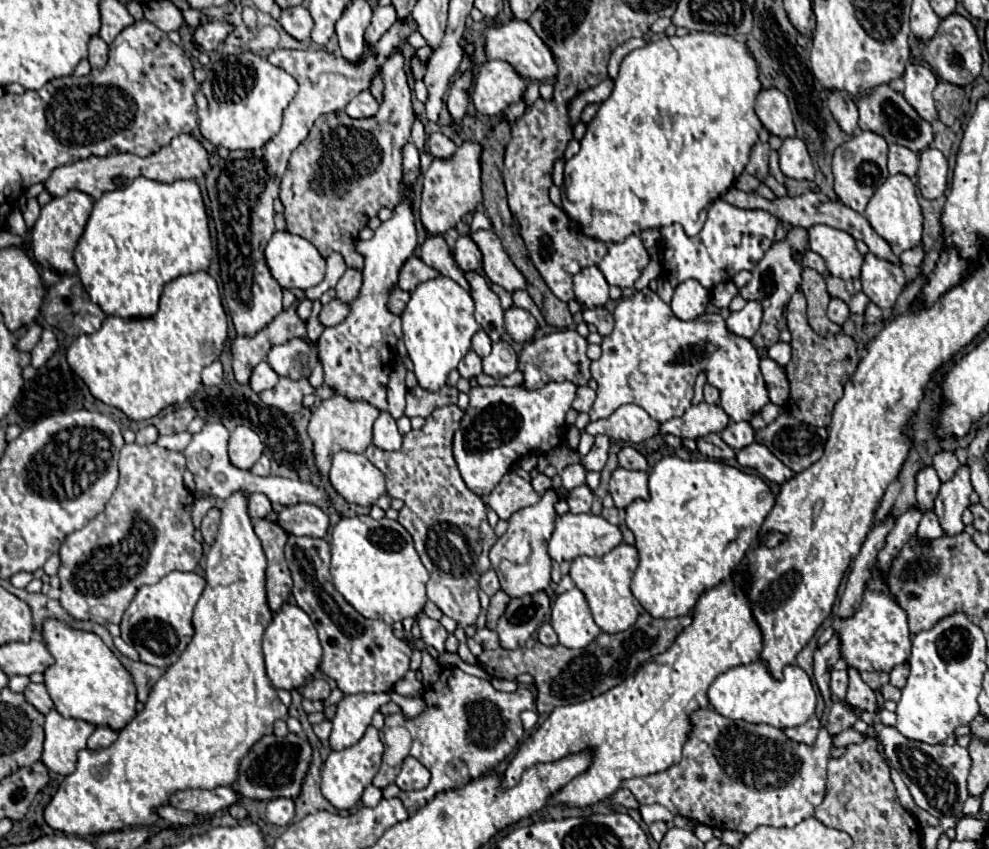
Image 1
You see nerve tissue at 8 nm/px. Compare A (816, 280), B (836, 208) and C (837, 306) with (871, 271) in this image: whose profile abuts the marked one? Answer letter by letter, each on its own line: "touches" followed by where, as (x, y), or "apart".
A: apart
B: touches (883, 258)
C: apart

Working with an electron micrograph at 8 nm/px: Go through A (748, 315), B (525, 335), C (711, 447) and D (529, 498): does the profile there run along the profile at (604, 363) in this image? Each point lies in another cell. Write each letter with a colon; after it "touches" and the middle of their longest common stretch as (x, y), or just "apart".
A: touches (733, 332)
B: apart
C: apart
D: apart

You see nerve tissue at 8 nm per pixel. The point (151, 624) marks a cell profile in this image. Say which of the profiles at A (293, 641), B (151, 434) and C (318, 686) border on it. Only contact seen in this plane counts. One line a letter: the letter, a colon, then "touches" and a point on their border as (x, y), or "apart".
A: apart
B: apart
C: apart

